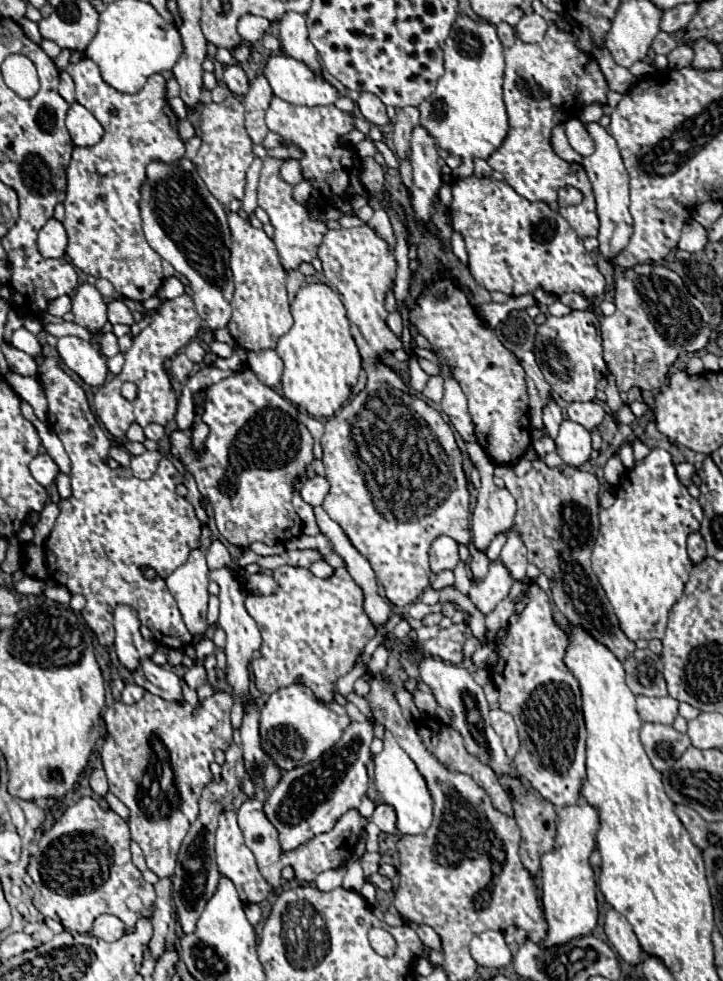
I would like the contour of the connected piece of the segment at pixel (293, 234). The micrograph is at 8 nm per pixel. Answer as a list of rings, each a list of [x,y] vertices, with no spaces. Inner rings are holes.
[[[267,156],[263,160],[257,198],[259,198],[259,206],[269,214],[271,226],[275,230],[273,242],[277,246],[279,260],[287,272],[293,272],[293,270],[299,270],[299,266],[303,262],[311,262],[313,258],[317,258],[317,248],[321,246],[321,240],[323,240],[323,234],[327,232],[327,226],[323,220],[311,218],[311,208],[307,204],[297,202],[293,198],[295,186],[285,184],[285,180],[281,180],[281,164],[283,164],[283,160],[277,160],[271,156]]]

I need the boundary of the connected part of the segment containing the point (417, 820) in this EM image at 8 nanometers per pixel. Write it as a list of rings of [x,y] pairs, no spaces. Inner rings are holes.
[[[385,732],[383,752],[373,756],[373,764],[375,764],[375,786],[381,798],[387,804],[391,804],[397,812],[397,830],[401,834],[423,834],[433,820],[433,800],[423,776],[417,772],[413,760],[407,756],[405,750],[401,750],[391,732]]]

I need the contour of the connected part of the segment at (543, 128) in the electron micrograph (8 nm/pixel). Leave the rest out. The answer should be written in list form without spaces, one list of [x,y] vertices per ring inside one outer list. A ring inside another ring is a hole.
[[[501,22],[495,26],[497,36],[505,52],[505,106],[509,114],[509,134],[501,148],[489,156],[489,166],[505,176],[505,182],[515,188],[517,194],[527,200],[547,202],[557,210],[577,232],[579,238],[597,236],[599,218],[595,212],[595,198],[591,192],[591,182],[581,164],[569,164],[561,160],[551,148],[551,128],[555,124],[567,122],[581,112],[585,104],[605,104],[607,102],[607,82],[599,64],[593,56],[583,54],[575,46],[575,36],[561,32],[555,24],[549,24],[545,38],[539,44],[521,42],[515,30]],[[573,186],[583,192],[583,202],[577,206],[559,206],[559,190]]]

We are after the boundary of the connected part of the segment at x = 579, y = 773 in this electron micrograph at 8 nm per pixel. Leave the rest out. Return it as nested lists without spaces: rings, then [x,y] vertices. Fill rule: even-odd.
[[[535,582],[527,588],[529,602],[519,614],[511,614],[507,636],[497,642],[497,666],[491,670],[491,678],[499,690],[499,708],[509,712],[517,724],[521,750],[513,758],[517,772],[523,780],[527,780],[545,800],[549,800],[555,808],[563,808],[569,804],[577,804],[581,782],[585,778],[585,720],[581,716],[581,688],[577,678],[565,668],[565,648],[569,648],[569,636],[553,622],[551,602],[545,590],[541,590]]]

